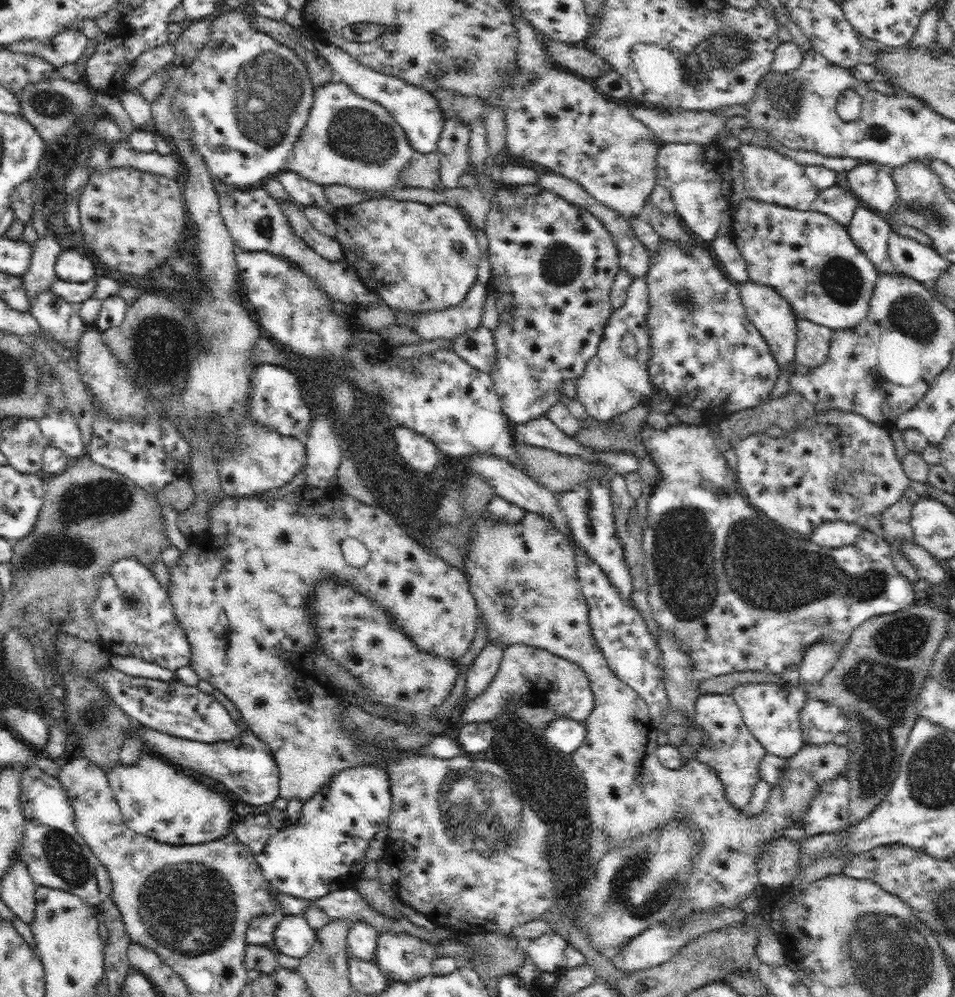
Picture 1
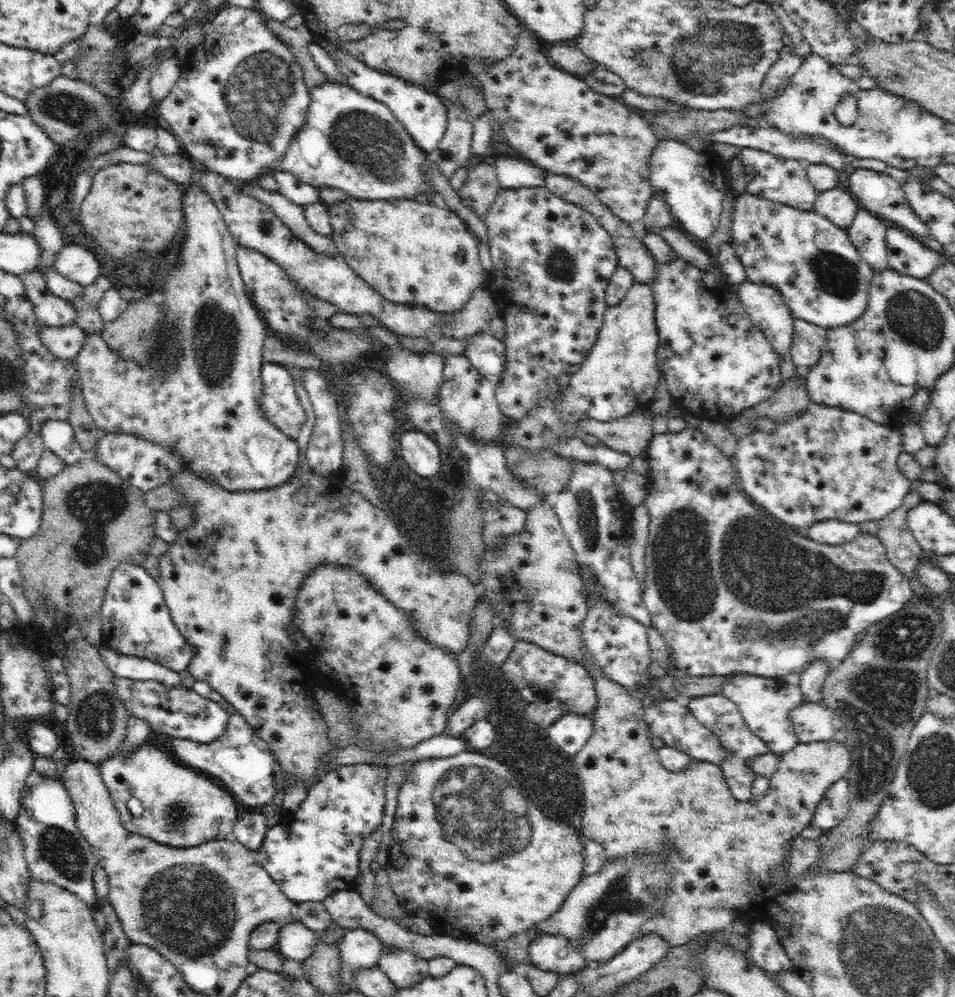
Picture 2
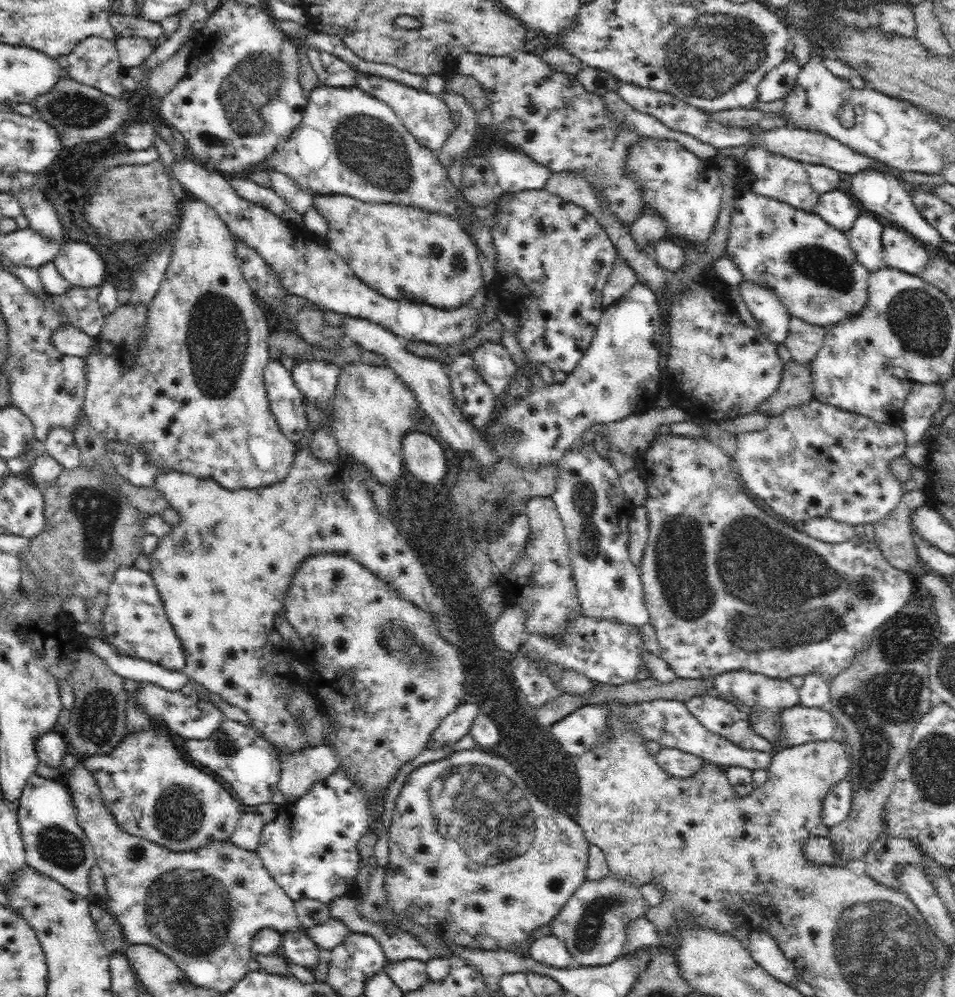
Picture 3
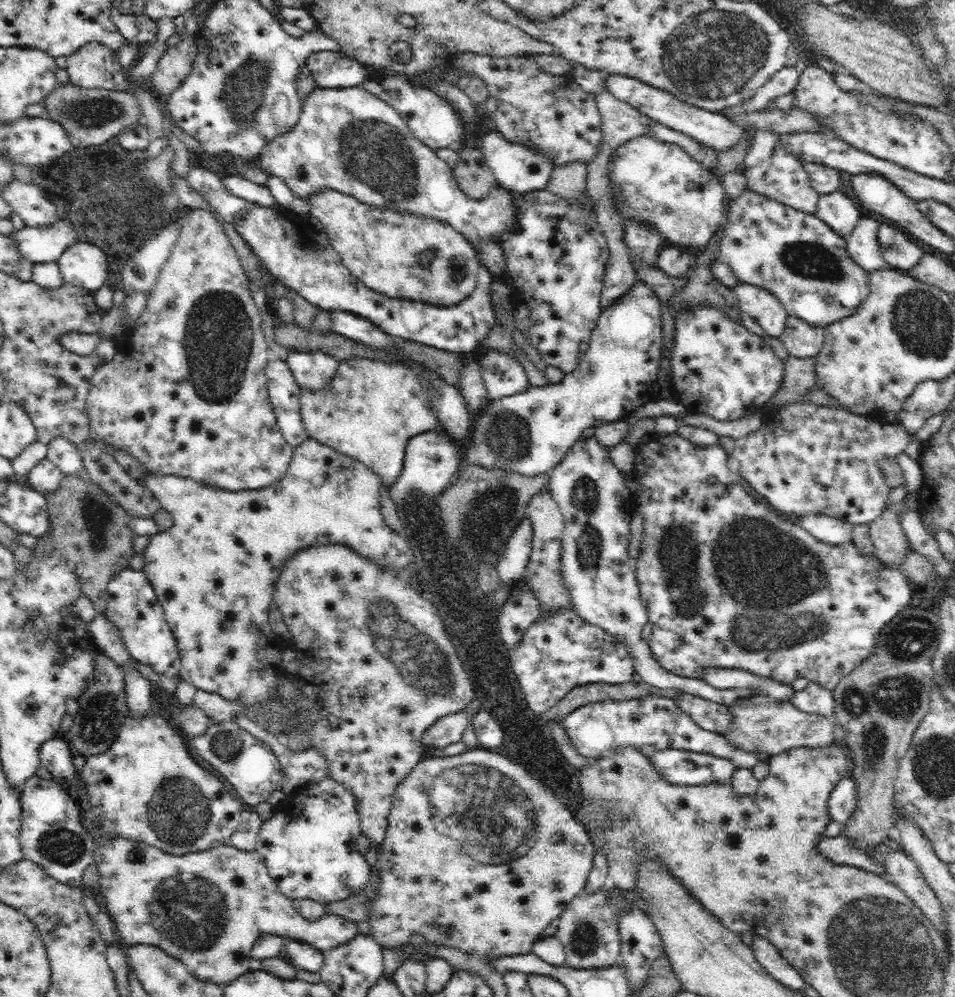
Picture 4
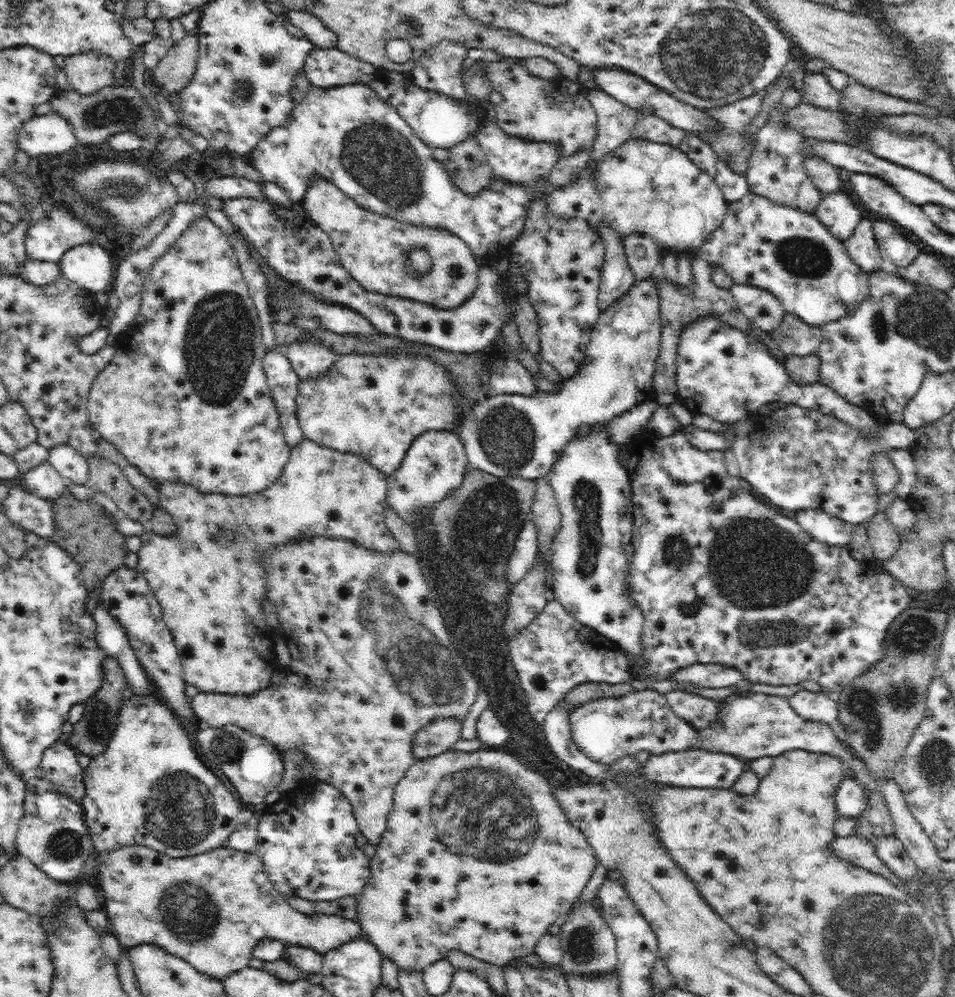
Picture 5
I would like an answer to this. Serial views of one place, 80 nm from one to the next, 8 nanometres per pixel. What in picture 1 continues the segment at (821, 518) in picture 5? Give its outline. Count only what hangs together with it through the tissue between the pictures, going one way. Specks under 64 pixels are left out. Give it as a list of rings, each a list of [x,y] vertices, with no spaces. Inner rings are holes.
[[[828,521],[817,526],[811,532],[810,538],[822,547],[841,548],[856,542],[863,529],[859,523]]]

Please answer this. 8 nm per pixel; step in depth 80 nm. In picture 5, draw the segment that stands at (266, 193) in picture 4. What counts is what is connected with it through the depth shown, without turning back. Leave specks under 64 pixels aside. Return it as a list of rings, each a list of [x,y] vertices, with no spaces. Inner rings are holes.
[[[223,176],[219,178],[211,178],[207,182],[207,185],[204,184],[204,186],[208,195],[212,196],[212,198],[219,198],[221,200],[240,197],[265,197],[260,182],[242,177]]]

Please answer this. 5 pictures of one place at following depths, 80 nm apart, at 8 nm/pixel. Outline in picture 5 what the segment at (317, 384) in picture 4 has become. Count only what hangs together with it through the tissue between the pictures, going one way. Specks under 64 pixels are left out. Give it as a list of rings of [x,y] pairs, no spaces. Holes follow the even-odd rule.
[[[314,337],[312,340],[292,342],[284,352],[300,380],[322,376],[321,374],[327,371],[338,358],[332,348],[315,340]]]

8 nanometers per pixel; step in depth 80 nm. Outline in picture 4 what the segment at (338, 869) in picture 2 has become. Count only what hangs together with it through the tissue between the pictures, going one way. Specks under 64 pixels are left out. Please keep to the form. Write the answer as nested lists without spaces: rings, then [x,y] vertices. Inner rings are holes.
[[[326,776],[324,780],[304,785],[300,790],[296,790],[295,794],[287,796],[275,816],[262,824],[255,843],[255,851],[282,894],[290,899],[311,898],[325,904],[361,896],[366,888],[374,870],[368,866],[368,862],[356,847],[361,834],[360,814],[354,795],[342,782]]]

